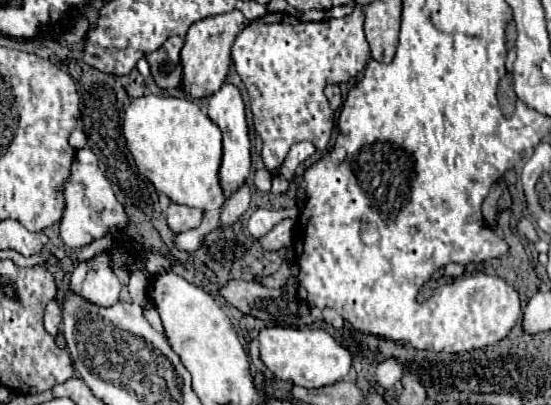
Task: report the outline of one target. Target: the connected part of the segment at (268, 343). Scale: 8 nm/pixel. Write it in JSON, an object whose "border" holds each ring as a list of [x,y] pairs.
{"border":[[[268,327],[258,335],[260,359],[276,375],[276,379],[290,381],[300,387],[322,387],[344,379],[350,371],[352,357],[322,329],[286,329]]]}

